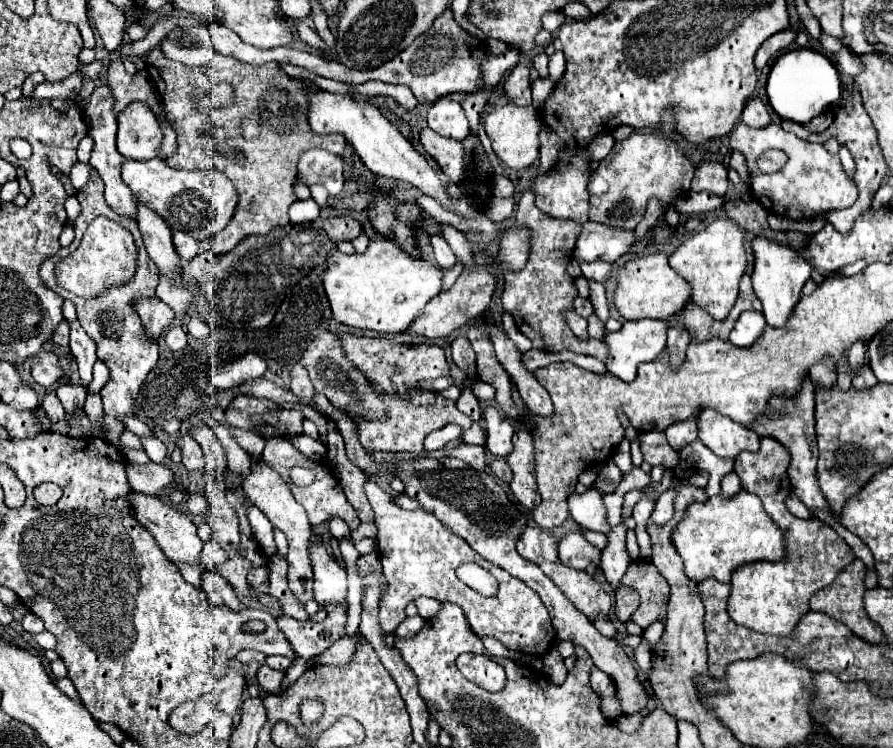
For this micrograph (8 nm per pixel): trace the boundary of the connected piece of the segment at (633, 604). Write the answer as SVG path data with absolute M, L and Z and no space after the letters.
M618 584L614 588L614 600L616 600L616 618L622 620L622 622L628 622L632 612L638 608L640 604L640 596L638 592L634 592L634 588L630 586L624 586L624 584Z

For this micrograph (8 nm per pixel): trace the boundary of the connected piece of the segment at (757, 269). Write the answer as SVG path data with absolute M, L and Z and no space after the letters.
M756 238L752 242L756 264L754 264L754 274L752 274L752 286L762 302L762 314L768 322L768 326L774 328L784 328L786 322L790 320L790 314L798 300L802 298L802 286L812 274L812 266L806 260L800 260L798 254L782 244L776 244L768 238Z

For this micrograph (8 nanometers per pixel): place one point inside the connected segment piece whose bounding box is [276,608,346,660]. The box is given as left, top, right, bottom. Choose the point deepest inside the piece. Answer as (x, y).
(308, 639)

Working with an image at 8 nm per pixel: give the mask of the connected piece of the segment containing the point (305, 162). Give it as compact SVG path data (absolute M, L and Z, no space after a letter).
M308 150L300 156L298 180L306 186L324 184L328 186L328 194L336 196L344 188L342 158L326 150Z

